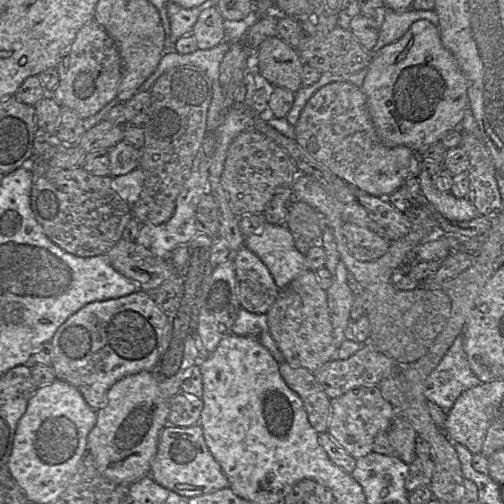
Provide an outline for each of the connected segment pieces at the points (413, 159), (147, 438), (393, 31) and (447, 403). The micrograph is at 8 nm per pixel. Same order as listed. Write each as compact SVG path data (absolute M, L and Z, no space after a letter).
M333 82L317 91L307 102L295 126L295 140L317 163L358 189L381 198L388 198L404 186L408 179L418 177L421 157L407 146L391 147L381 141L372 123L366 96L362 89L348 82Z
M150 371L128 375L117 381L107 392L104 407L97 410L97 420L87 441L87 453L93 459L97 470L106 478L120 484L133 484L150 475L161 430L168 424L170 398L167 398Z
M385 7L382 16L382 24L378 41L372 50L372 56L376 55L384 46L398 41L410 29L412 24L418 20L427 20L438 27L439 19L434 10L412 10L395 12Z
M460 334L427 377L423 394L428 401L448 412L462 392L480 383L470 368L464 351L464 338Z

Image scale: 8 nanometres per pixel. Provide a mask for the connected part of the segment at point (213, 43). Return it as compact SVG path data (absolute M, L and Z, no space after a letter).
M217 7L202 11L191 35L200 50L212 49L225 41L225 19Z

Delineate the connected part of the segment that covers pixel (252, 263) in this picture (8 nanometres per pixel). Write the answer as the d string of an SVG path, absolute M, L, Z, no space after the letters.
M245 245L229 258L234 260L241 307L250 313L267 314L280 292L268 268Z

